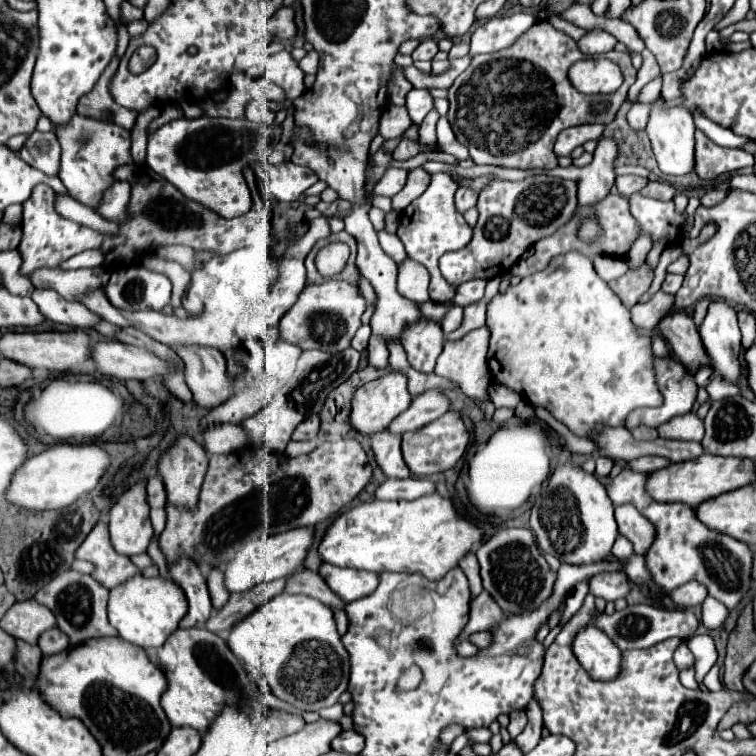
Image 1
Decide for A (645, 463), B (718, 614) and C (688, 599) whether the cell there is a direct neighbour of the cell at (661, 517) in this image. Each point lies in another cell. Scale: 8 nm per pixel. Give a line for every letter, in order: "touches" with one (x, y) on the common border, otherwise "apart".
A: touches (635, 470)
B: touches (719, 601)
C: touches (688, 582)

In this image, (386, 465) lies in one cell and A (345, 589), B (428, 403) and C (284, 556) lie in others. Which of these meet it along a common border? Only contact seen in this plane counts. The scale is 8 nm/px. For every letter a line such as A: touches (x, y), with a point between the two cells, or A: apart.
A: apart
B: touches (393, 433)
C: apart

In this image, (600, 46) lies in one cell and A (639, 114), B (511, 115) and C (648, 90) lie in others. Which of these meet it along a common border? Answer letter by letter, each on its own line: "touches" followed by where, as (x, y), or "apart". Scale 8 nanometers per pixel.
A: apart
B: touches (581, 50)
C: apart

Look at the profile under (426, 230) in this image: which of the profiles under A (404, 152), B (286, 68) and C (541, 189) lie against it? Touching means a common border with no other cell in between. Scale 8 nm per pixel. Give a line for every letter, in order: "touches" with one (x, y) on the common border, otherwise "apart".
A: apart
B: apart
C: touches (448, 252)

